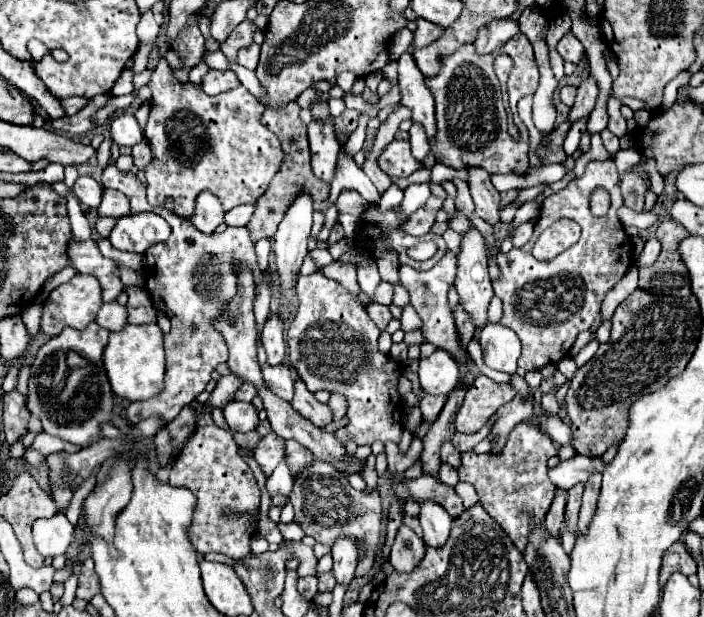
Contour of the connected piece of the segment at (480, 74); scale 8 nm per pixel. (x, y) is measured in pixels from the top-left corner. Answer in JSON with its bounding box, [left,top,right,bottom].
[426,44,529,174]

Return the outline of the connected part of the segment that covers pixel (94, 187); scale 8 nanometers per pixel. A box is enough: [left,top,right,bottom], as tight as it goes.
[74,176,102,208]

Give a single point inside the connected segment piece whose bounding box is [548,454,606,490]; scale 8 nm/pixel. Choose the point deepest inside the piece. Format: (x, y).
(577, 470)

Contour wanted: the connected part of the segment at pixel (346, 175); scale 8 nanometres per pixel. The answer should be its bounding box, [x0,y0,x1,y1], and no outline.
[326,148,380,204]

